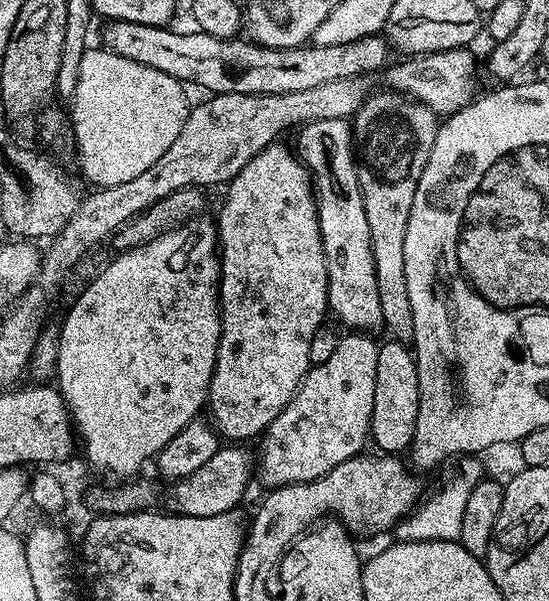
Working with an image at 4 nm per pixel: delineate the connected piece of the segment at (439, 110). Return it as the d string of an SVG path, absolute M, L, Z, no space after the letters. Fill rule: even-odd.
M470 47L450 48L444 52L429 52L407 58L401 64L392 63L382 73L388 89L401 92L429 106L436 114L459 112L470 104L475 84L475 56Z

